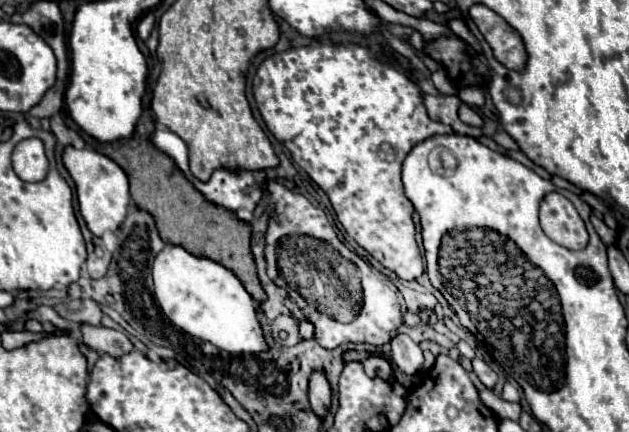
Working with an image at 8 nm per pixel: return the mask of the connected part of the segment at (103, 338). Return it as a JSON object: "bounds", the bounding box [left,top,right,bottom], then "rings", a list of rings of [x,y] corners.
{"bounds":[81,324,133,358],"rings":[[[83,324],[81,334],[83,334],[83,344],[85,346],[89,346],[95,352],[109,354],[113,358],[121,358],[123,354],[133,350],[131,340],[125,334],[121,334],[117,330],[111,330],[111,328]]]}

